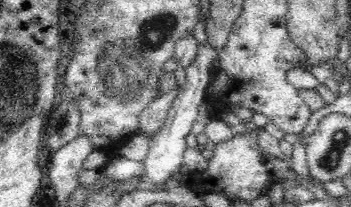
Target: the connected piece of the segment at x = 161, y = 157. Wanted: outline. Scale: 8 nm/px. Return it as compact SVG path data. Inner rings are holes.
M199 44L199 49L194 57L194 61L186 70L186 83L175 96L172 106L169 108L168 116L164 127L160 133L153 137L149 143L149 149L145 159L142 161L145 167L144 181L153 183L153 185L163 185L169 181L175 174L179 175L179 168L183 165L183 156L187 147L187 135L193 129L193 123L198 114L198 105L205 97L205 91L210 83L211 69L215 67L215 60L218 52L215 48L206 44Z

